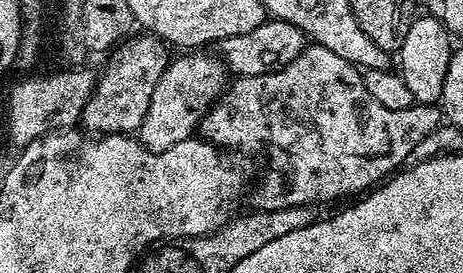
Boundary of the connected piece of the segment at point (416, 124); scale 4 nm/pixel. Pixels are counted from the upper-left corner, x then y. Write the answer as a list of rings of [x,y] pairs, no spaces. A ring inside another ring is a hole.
[[[309,44],[306,45],[305,51],[302,54],[295,56],[295,60],[291,60],[291,64],[278,66],[276,70],[271,71],[269,74],[264,74],[263,76],[243,76],[242,78],[234,77],[226,85],[221,97],[214,102],[213,107],[205,114],[205,118],[201,121],[199,127],[199,134],[204,141],[212,143],[222,151],[242,150],[245,154],[262,154],[265,157],[265,166],[269,170],[262,172],[261,183],[253,190],[254,203],[252,205],[256,209],[274,210],[275,208],[291,208],[292,206],[320,207],[322,205],[321,202],[333,202],[336,198],[347,197],[348,194],[353,194],[352,196],[360,195],[362,192],[376,187],[382,180],[388,179],[394,171],[404,167],[414,157],[414,155],[412,156],[413,149],[436,128],[437,121],[440,123],[442,118],[443,115],[436,105],[414,104],[402,110],[383,108],[383,104],[379,104],[371,96],[371,92],[367,92],[365,79],[358,67],[353,66],[347,60],[343,60],[343,56],[335,56],[335,52],[330,52],[328,48]]]

